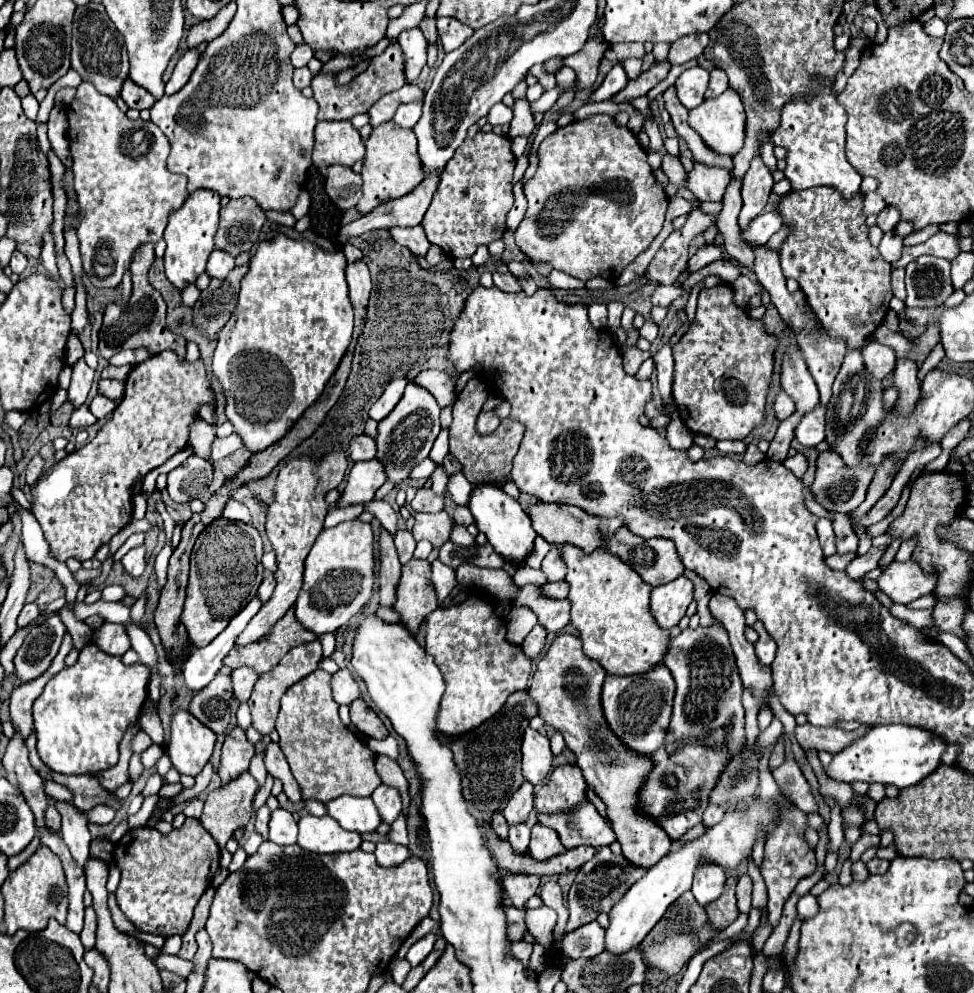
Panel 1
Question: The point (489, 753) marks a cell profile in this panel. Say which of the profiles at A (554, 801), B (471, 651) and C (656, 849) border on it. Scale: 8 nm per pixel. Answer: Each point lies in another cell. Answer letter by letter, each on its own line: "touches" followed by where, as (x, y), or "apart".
A: apart
B: touches (483, 721)
C: touches (533, 701)

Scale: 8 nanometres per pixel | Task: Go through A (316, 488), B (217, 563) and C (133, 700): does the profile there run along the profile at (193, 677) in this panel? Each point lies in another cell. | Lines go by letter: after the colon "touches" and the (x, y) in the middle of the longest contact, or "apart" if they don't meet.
A: touches (247, 623)
B: touches (215, 637)
C: apart

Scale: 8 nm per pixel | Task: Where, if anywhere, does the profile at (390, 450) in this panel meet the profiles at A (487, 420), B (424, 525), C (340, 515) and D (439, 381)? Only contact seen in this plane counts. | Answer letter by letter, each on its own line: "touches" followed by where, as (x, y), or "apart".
A: apart
B: apart
C: apart
D: touches (429, 392)

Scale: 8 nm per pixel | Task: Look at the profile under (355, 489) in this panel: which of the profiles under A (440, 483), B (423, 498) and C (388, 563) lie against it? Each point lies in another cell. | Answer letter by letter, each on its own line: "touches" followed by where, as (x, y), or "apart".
A: apart
B: apart
C: apart

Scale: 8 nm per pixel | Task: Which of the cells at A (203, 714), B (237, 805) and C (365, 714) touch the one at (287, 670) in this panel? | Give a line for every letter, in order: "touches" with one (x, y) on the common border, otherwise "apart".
A: apart
B: apart
C: apart

